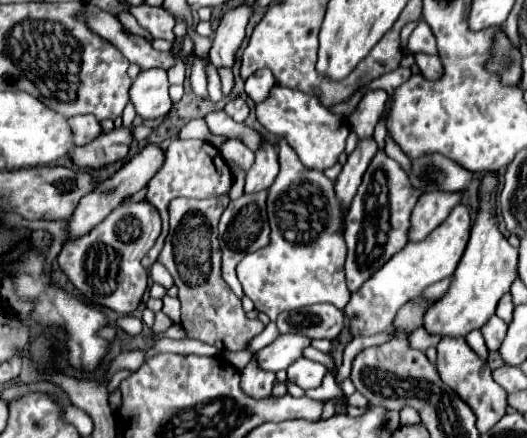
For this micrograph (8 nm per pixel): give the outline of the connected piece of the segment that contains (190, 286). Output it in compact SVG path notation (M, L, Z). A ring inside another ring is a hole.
M221 194L207 200L191 200L191 198L177 198L169 204L171 214L171 230L165 238L165 246L157 258L157 262L165 264L169 274L179 288L181 300L181 326L189 338L201 340L205 344L217 346L219 350L245 350L247 344L265 328L261 320L249 320L241 308L241 300L231 292L231 288L221 278L221 250L217 240L217 220L221 212L229 204L229 194Z

